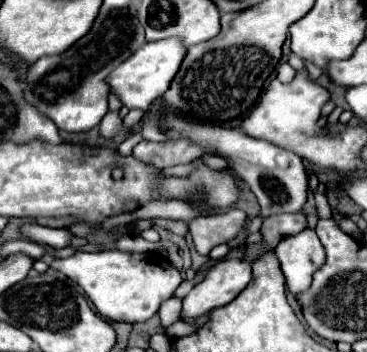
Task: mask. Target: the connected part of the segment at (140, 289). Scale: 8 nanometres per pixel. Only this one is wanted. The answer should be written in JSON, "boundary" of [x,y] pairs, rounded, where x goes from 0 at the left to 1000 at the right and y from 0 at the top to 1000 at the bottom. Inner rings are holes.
{"boundary":[[[330,710],[281,716],[210,716],[172,739],[144,739],[134,750],[144,767],[177,778],[210,801],[243,852],[259,864],[264,886],[308,915],[395,915],[428,892],[444,852],[466,847],[493,807],[493,778],[460,756],[455,733],[422,716],[357,722]]]}

